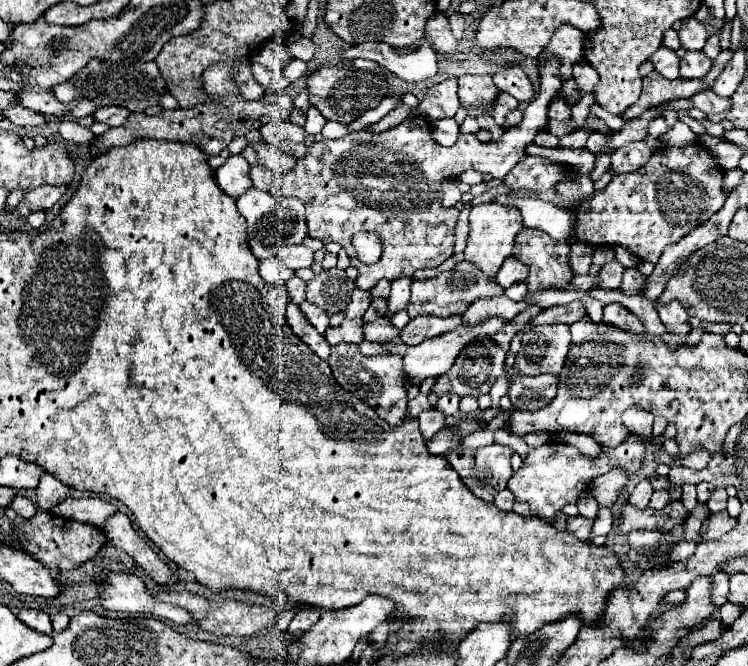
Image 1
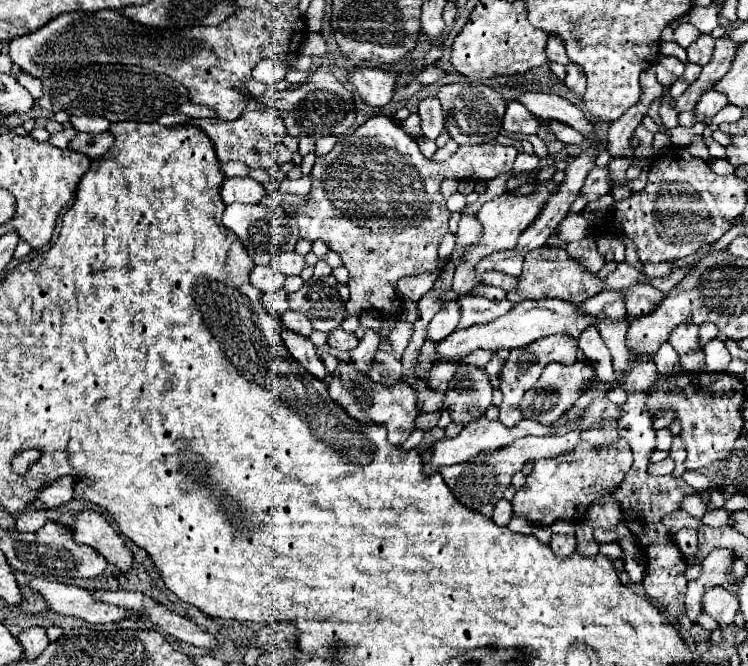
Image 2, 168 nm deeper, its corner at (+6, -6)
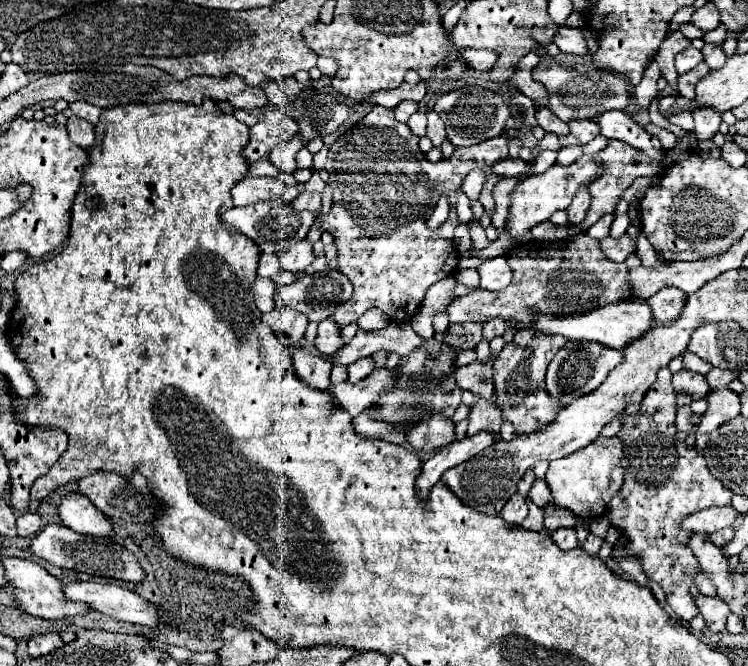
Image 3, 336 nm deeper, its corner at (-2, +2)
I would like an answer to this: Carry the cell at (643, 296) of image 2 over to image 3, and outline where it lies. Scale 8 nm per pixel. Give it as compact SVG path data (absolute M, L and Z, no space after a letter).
M664 287L660 293L654 293L648 299L648 305L658 323L670 325L680 317L686 299L688 299L688 295L684 291L680 291L676 287Z

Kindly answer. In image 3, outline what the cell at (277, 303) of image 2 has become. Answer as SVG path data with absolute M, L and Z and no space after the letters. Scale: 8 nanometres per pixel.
M256 279L254 281L254 285L252 285L252 293L254 293L254 301L256 301L256 307L258 307L258 311L262 311L262 313L268 313L268 311L272 311L274 307L276 307L276 293L278 293L278 283L276 281L272 281L272 279L268 279L268 281L264 281L264 279Z

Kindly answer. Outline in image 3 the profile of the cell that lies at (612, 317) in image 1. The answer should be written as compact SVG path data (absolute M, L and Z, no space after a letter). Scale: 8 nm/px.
M664 367L658 373L656 385L646 393L640 413L624 417L622 429L618 431L618 439L624 445L624 459L622 459L624 485L618 493L622 503L618 503L618 507L608 507L608 519L612 527L616 527L628 539L624 555L638 557L642 561L644 573L664 589L666 601L670 609L674 611L674 615L682 621L690 621L698 613L696 603L690 595L690 585L694 583L694 575L700 571L700 563L696 561L696 555L692 553L692 549L686 547L688 539L694 533L680 529L680 523L684 517L698 513L702 509L708 509L714 505L730 505L732 491L724 489L724 485L720 485L720 481L716 481L710 475L708 467L704 465L704 457L694 447L690 449L686 441L680 441L678 437L674 437L678 433L674 419L676 419L676 391L672 387L672 373L668 367Z

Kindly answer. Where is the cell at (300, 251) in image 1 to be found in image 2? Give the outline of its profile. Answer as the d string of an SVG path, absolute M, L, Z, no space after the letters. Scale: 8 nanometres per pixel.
M296 251L280 253L280 255L272 257L272 267L276 267L284 275L300 275L304 265L306 265L304 257L300 253L296 253Z

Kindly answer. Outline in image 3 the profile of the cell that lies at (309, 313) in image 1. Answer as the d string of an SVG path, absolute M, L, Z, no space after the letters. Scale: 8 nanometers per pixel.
M274 309L272 313L266 313L260 319L270 325L276 335L282 335L284 341L288 341L288 347L298 347L308 327L308 319L302 313L292 313L292 309Z

